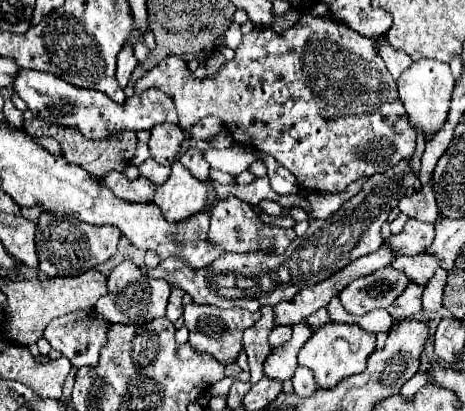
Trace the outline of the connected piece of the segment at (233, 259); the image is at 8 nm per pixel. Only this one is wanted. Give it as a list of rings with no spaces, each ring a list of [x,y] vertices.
[[[407,160],[383,174],[371,176],[363,190],[329,218],[311,220],[307,232],[301,238],[295,238],[293,244],[289,244],[289,248],[279,256],[267,256],[263,252],[225,254],[225,258],[219,258],[215,260],[215,264],[209,264],[201,270],[187,268],[185,264],[179,264],[179,260],[163,260],[155,270],[147,266],[143,266],[143,270],[147,270],[155,278],[167,280],[175,288],[181,288],[193,298],[195,304],[211,304],[217,308],[247,308],[251,312],[257,312],[257,308],[261,308],[263,304],[275,306],[279,300],[291,300],[299,292],[299,288],[315,286],[353,260],[375,252],[383,244],[381,226],[387,220],[389,212],[397,206],[399,198],[417,184],[419,180],[413,176]]]

